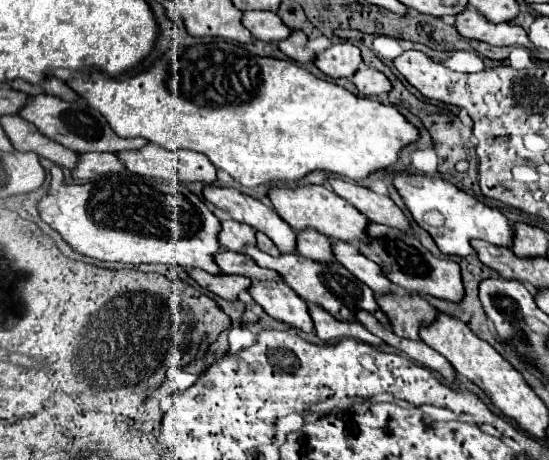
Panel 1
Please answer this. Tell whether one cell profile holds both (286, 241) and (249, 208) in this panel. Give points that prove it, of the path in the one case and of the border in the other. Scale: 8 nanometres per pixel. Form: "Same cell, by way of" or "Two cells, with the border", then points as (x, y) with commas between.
Same cell, by way of (265, 225)

